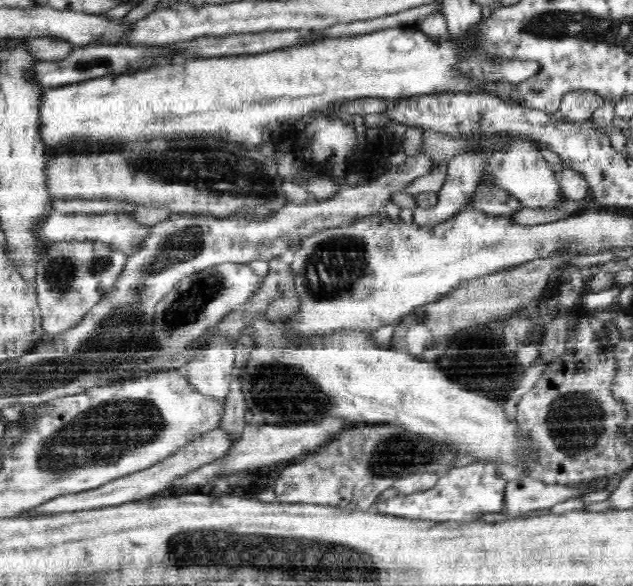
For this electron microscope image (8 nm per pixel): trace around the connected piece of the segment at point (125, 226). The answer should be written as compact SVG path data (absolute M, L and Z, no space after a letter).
M50 212L48 218L40 224L40 240L46 244L53 242L97 240L112 245L113 249L124 252L127 255L138 252L142 247L144 238L152 226L138 223L133 214L101 212L98 214L64 214L61 212Z

